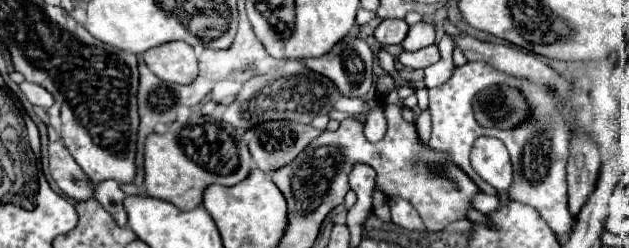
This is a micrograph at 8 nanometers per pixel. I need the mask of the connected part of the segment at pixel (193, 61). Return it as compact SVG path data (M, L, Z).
M167 42L143 54L151 72L167 82L191 84L197 76L197 56L187 42Z

